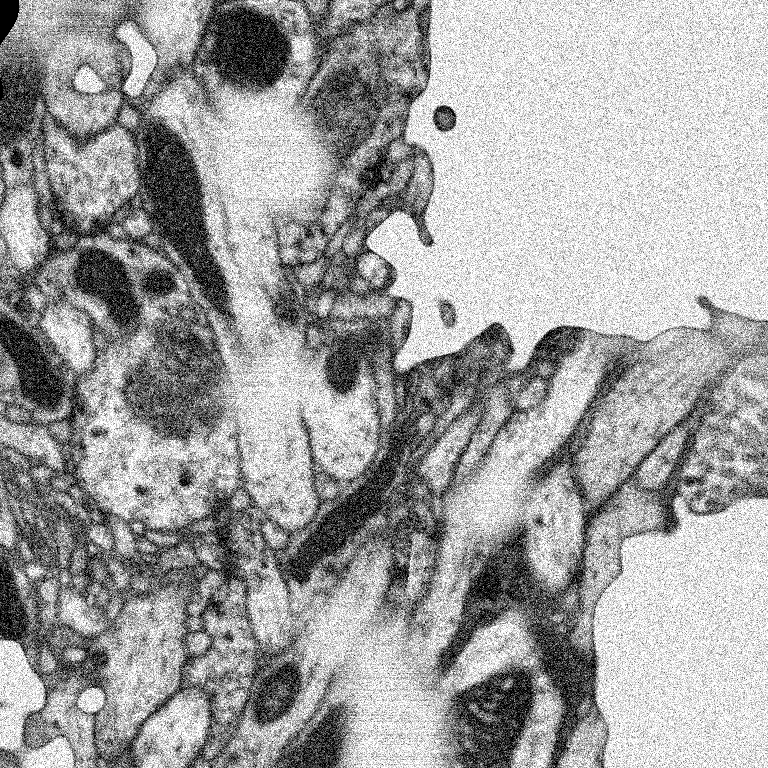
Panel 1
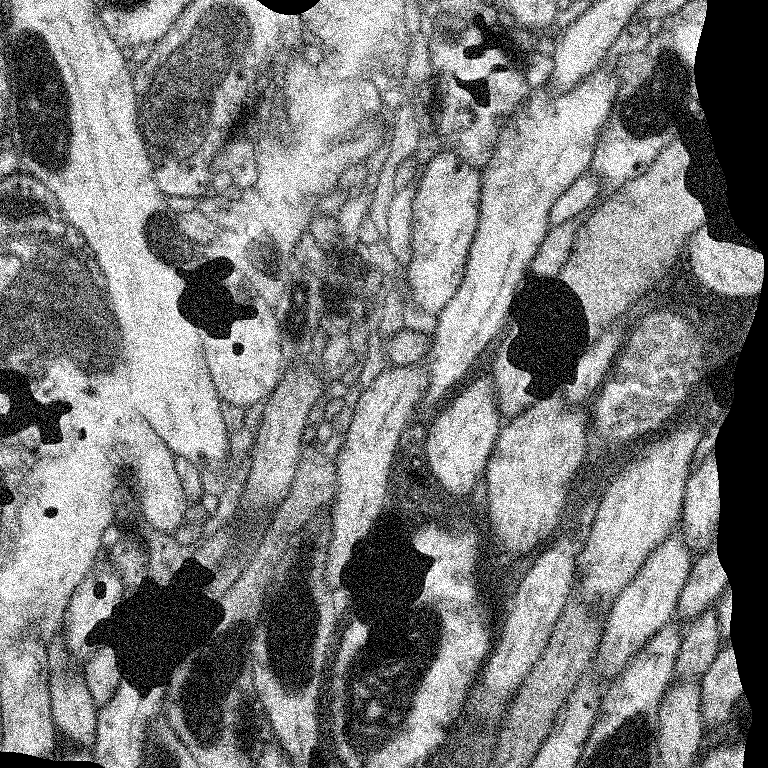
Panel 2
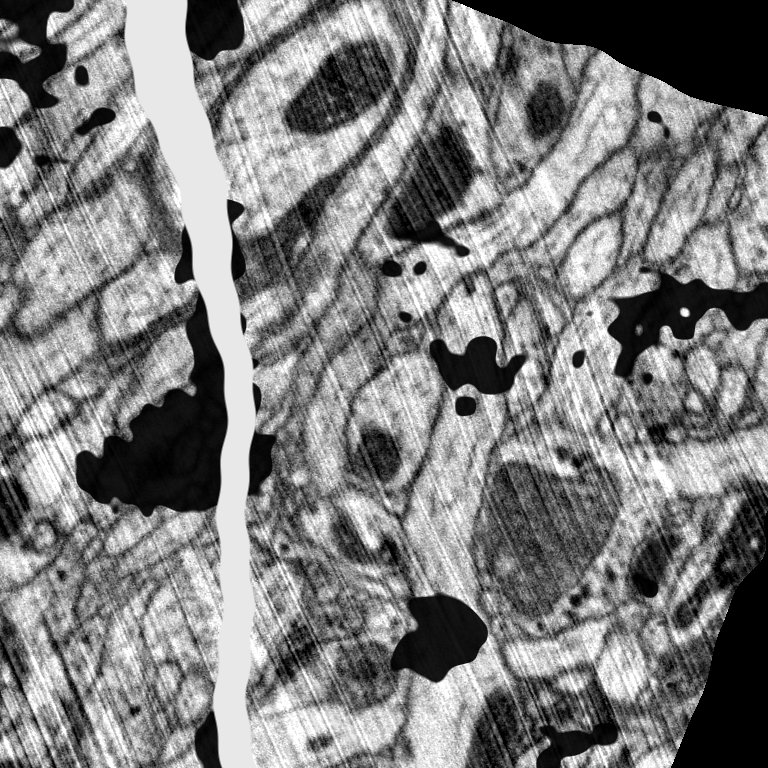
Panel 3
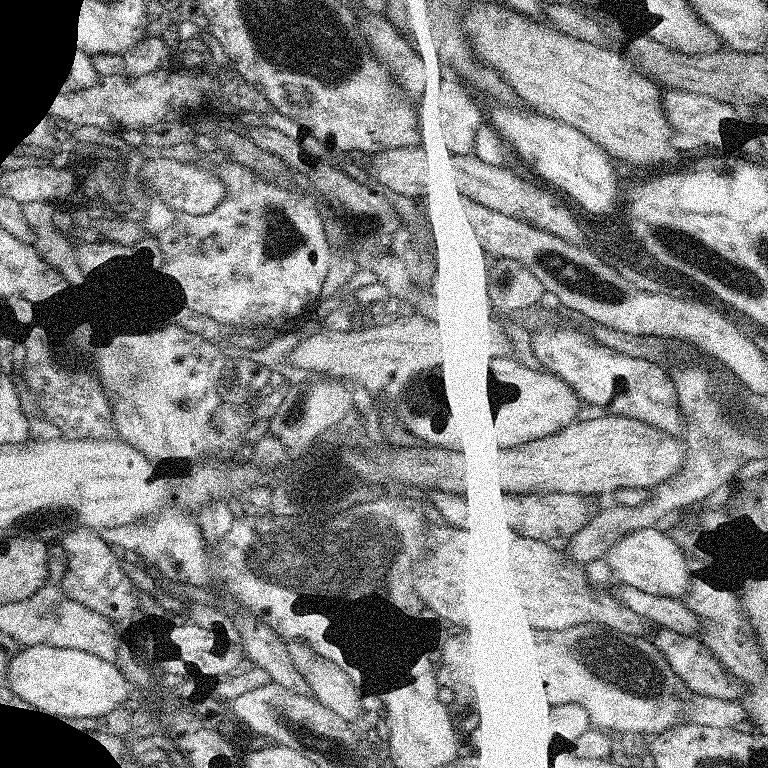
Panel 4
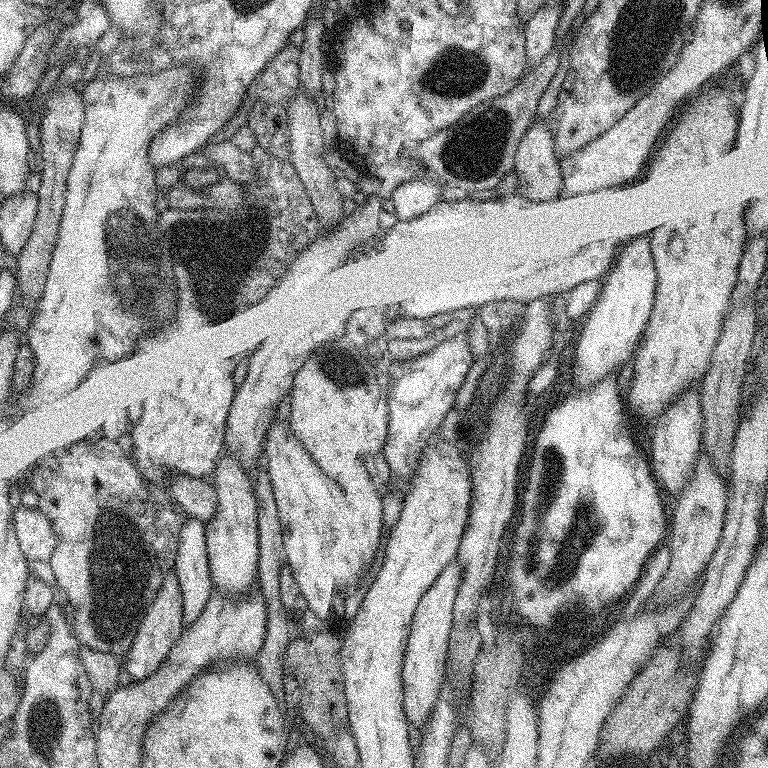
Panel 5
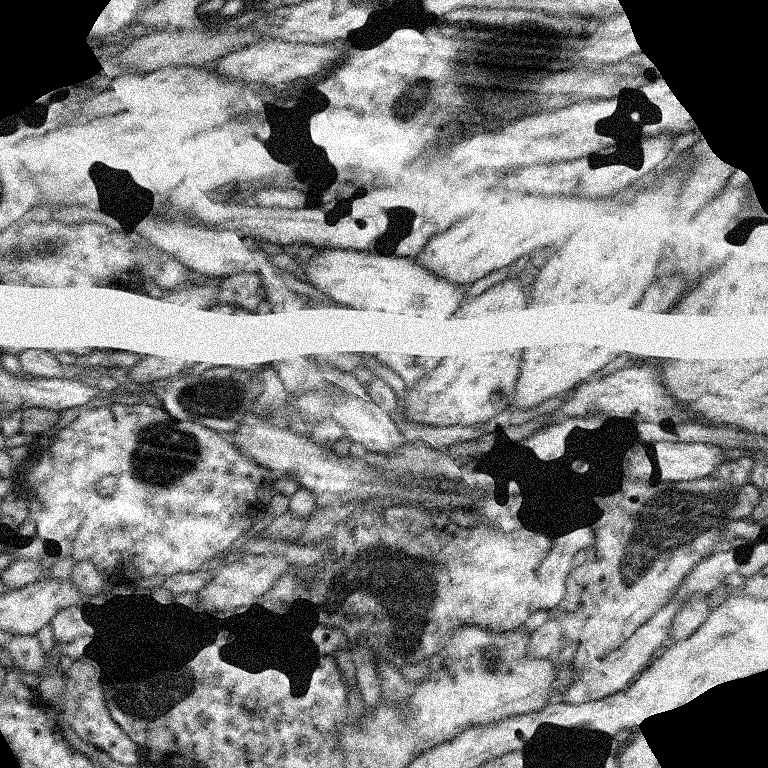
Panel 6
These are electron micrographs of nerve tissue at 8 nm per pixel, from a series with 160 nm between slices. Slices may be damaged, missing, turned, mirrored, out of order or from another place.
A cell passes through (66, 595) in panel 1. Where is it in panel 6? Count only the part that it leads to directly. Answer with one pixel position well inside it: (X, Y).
(692, 614)

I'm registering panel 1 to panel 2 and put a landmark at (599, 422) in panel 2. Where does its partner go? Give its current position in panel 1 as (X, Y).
(704, 477)

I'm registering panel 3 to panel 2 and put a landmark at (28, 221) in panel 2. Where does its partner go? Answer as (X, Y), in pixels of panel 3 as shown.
(541, 630)

